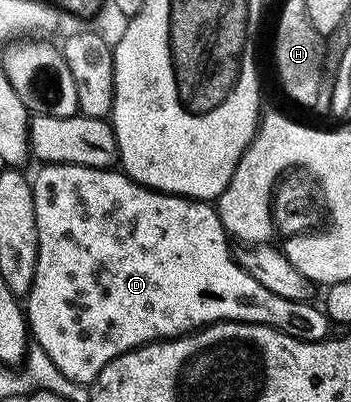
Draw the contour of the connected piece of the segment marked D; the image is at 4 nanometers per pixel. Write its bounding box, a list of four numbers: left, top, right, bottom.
[24,164,332,386]

